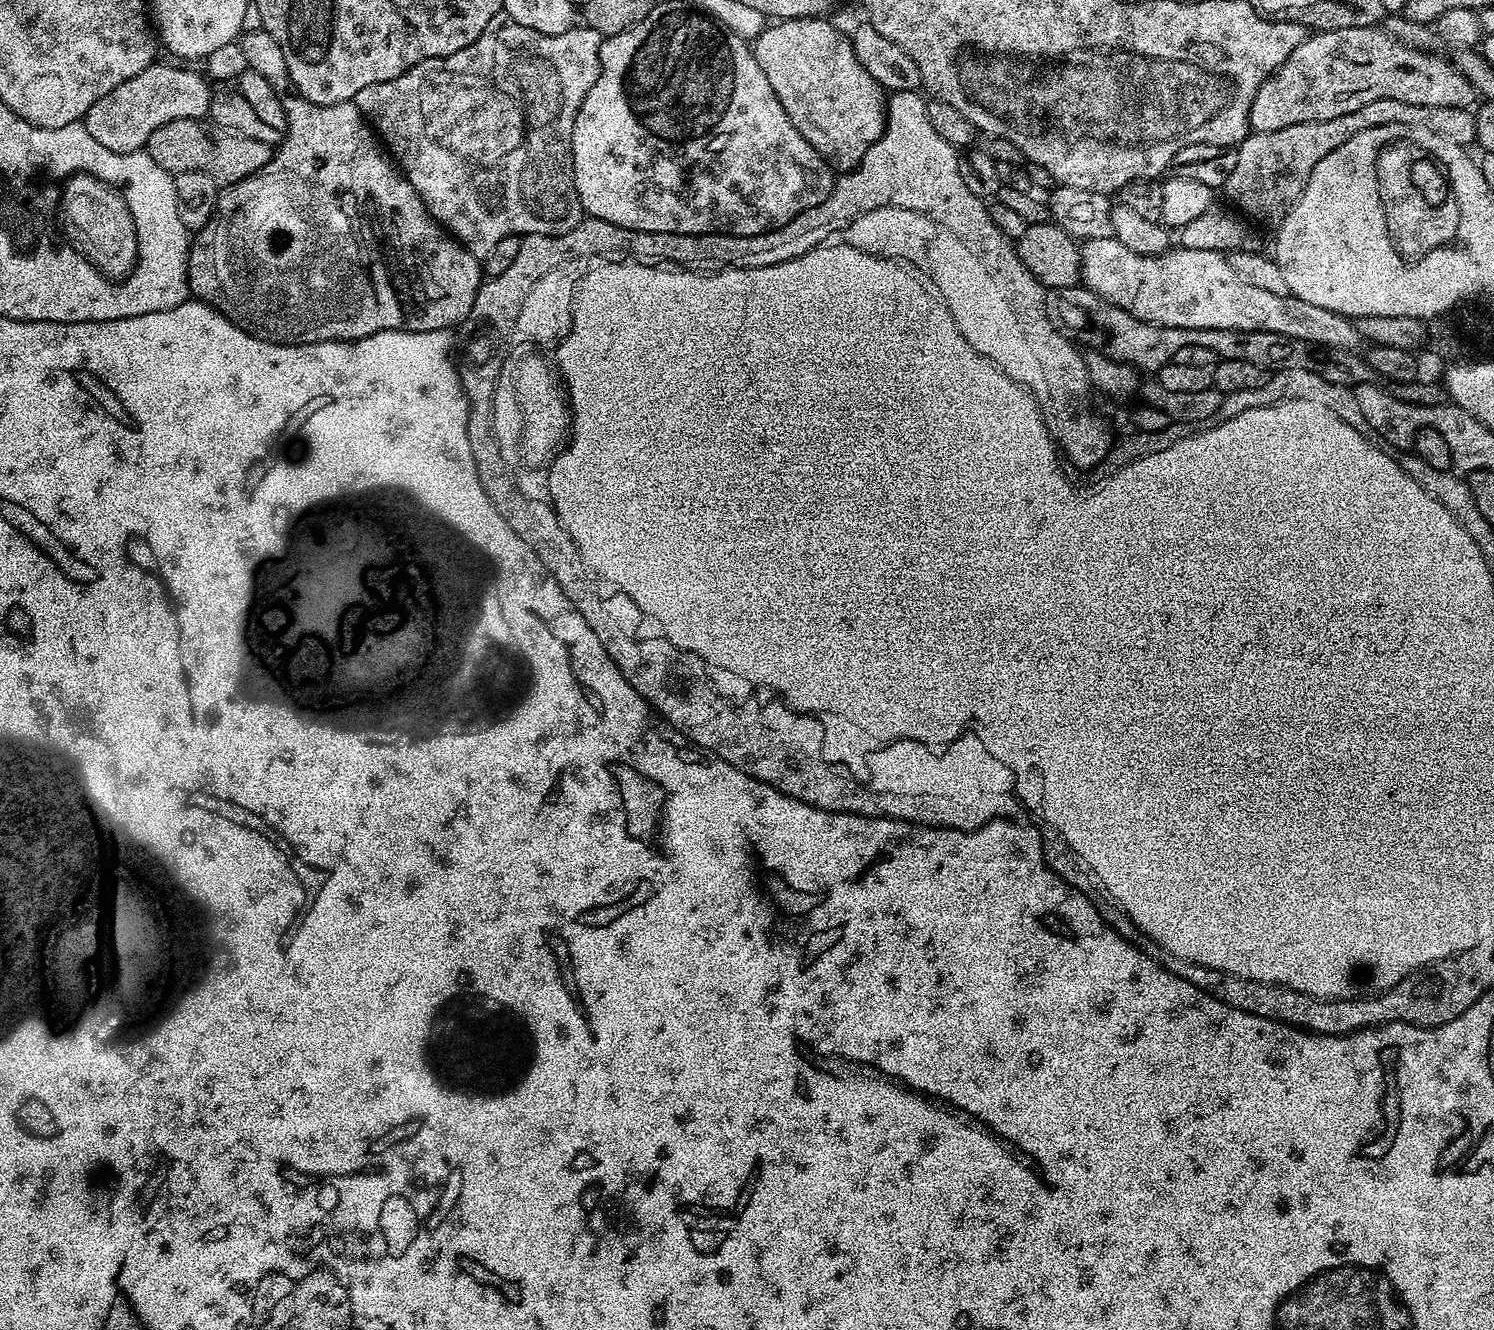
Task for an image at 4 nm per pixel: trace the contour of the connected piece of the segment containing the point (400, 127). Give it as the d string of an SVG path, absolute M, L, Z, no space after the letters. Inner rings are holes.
M499 15L490 18L486 30L482 30L480 37L478 37L470 46L466 46L462 50L458 50L449 56L440 56L436 60L423 60L422 62L418 62L415 66L408 68L401 76L394 78L393 80L387 80L386 82L375 84L374 86L366 86L366 90L358 90L354 103L365 121L371 125L372 131L382 141L383 147L390 153L392 160L398 165L405 178L409 180L410 186L412 186L417 194L420 195L421 201L428 209L429 215L436 220L437 224L447 229L447 231L463 244L465 248L471 251L475 257L483 258L491 252L492 247L495 244L507 236L519 236L521 238L525 236L560 236L564 232L574 230L574 226L580 224L582 219L582 209L580 206L580 199L576 193L576 187L574 186L572 135L574 134L574 122L578 118L578 110L582 106L586 94L590 94L590 86L594 86L594 82L598 82L601 43L602 38L598 34L598 30L594 30L587 26L574 26L570 30L566 30L566 34L554 34L551 36L550 34L538 34L538 30L530 30L526 26L518 26L512 20L505 18L503 15ZM522 62L526 62L526 64L534 64L534 66L538 66L538 68L544 68L542 74L544 74L544 76L548 74L546 78L548 78L550 84L546 82L546 84L542 84L540 90L536 90L536 78L538 78L538 72L536 72L536 68L534 68L534 70L532 70L532 68L524 68L524 70L522 70L522 68L516 68L516 64L520 66ZM474 76L482 76L480 90L476 92L476 96L472 94L472 88L474 88ZM522 80L526 82L524 86L530 88L530 92L528 92L528 94L514 94L514 82L522 82ZM436 148L534 148L534 150L530 150L532 156L528 156L528 162L522 166L522 170L516 172L516 170L512 170L512 168L500 168L500 170L494 172L494 174L490 172L490 196L492 196L492 194L496 196L498 190L500 190L500 194L504 194L504 190L506 190L506 192L510 194L508 198L510 198L510 202L512 202L512 212L510 212L508 216L496 216L496 214L506 214L504 210L496 208L498 202L504 202L504 200L502 200L504 196L500 196L500 200L494 200L494 206L492 206L492 200L490 200L490 208L488 208L488 206L472 206L476 198L470 198L470 196L472 196L474 188L478 186L478 180L476 180L476 178L478 178L478 174L482 176L484 172L480 172L480 168L476 168L476 162L474 162L474 168L466 168L466 164L464 164L464 168L460 168L458 162L456 162L456 158L452 158L452 156L446 154L444 150L436 150ZM532 162L536 162L536 166L540 166L540 168L536 168L536 170L542 170L542 166L546 166L550 176L548 176L548 178L546 178L546 176L544 176L544 178L540 176L540 182L534 180L534 176L532 176L532 172L534 172Z

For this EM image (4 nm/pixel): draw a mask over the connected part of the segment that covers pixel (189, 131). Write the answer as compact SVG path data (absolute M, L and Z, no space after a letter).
M211 119L175 120L166 122L166 126L158 126L154 134L150 134L146 150L162 170L170 173L201 172L210 174L217 185L236 184L242 178L262 170L266 162L272 160L273 145L258 142L258 138L246 138L237 132L219 128Z

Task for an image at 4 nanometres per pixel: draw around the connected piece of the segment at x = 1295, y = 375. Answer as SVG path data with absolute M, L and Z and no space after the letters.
M1281 368L1273 371L1265 379L1264 383L1258 385L1257 388L1238 390L1237 392L1225 394L1222 398L1222 406L1218 406L1218 414L1215 419L1222 421L1238 418L1238 414L1242 414L1246 410L1266 408L1269 404L1281 404L1284 400L1294 400L1299 397L1302 400L1318 402L1318 406L1326 406L1332 409L1333 412L1343 416L1344 421L1350 426L1354 426L1354 430L1358 430L1363 436L1371 437L1373 430L1370 422L1366 422L1366 418L1362 418L1362 410L1356 408L1355 399L1351 395L1344 396L1344 391L1346 391L1345 385L1338 384L1334 380L1322 378L1310 370L1286 370Z

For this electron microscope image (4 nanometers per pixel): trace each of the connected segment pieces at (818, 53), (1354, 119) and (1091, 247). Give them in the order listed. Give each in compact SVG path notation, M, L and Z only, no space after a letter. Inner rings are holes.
M807 16L769 23L756 37L754 51L770 90L778 94L782 110L794 122L798 134L837 173L843 174L858 167L866 150L884 135L888 105L886 89L858 62L849 33L839 32L830 21Z
M1378 98L1378 102L1366 102L1366 106L1358 106L1358 110L1350 110L1350 114L1338 114L1338 118L1298 122L1298 126L1285 126L1283 130L1252 132L1236 148L1238 162L1234 162L1234 170L1230 173L1230 178L1226 178L1222 189L1223 195L1228 195L1227 203L1249 221L1257 225L1279 226L1289 210L1296 205L1296 199L1302 194L1314 166L1318 166L1318 162L1322 162L1322 158L1330 154L1330 150L1338 150L1342 142L1350 142L1350 138L1354 138L1354 134L1362 134L1362 130L1387 124L1411 124L1417 128L1425 128L1428 132L1436 132L1439 136L1444 136L1450 142L1461 146L1476 144L1476 118L1469 109L1415 108L1413 104L1398 102L1394 98Z
M1112 236L1085 240L1080 244L1080 280L1089 292L1096 293L1142 323L1156 324L1160 328L1273 332L1286 338L1298 338L1307 344L1323 346L1328 350L1356 348L1362 344L1360 329L1351 319L1338 316L1330 310L1322 310L1322 306L1310 306L1310 302L1302 302L1302 298L1291 294L1270 294L1270 290L1250 286L1250 282L1243 280L1238 270L1230 266L1228 256L1222 252L1177 247L1158 256L1143 256L1134 254L1130 246L1122 246L1122 242L1118 242Z

